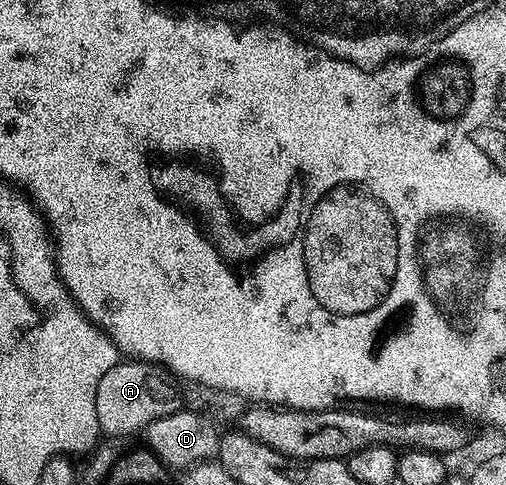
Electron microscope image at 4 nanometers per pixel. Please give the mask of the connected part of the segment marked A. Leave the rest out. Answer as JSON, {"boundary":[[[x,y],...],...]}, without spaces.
{"boundary":[[[132,358],[122,359],[111,370],[99,378],[99,386],[95,390],[95,414],[101,423],[101,431],[109,436],[133,436],[144,433],[151,422],[163,418],[167,414],[175,414],[182,411],[185,396],[181,393],[182,385],[178,377],[174,376],[168,368],[163,368],[159,364],[151,364],[147,360],[134,360]]]}

